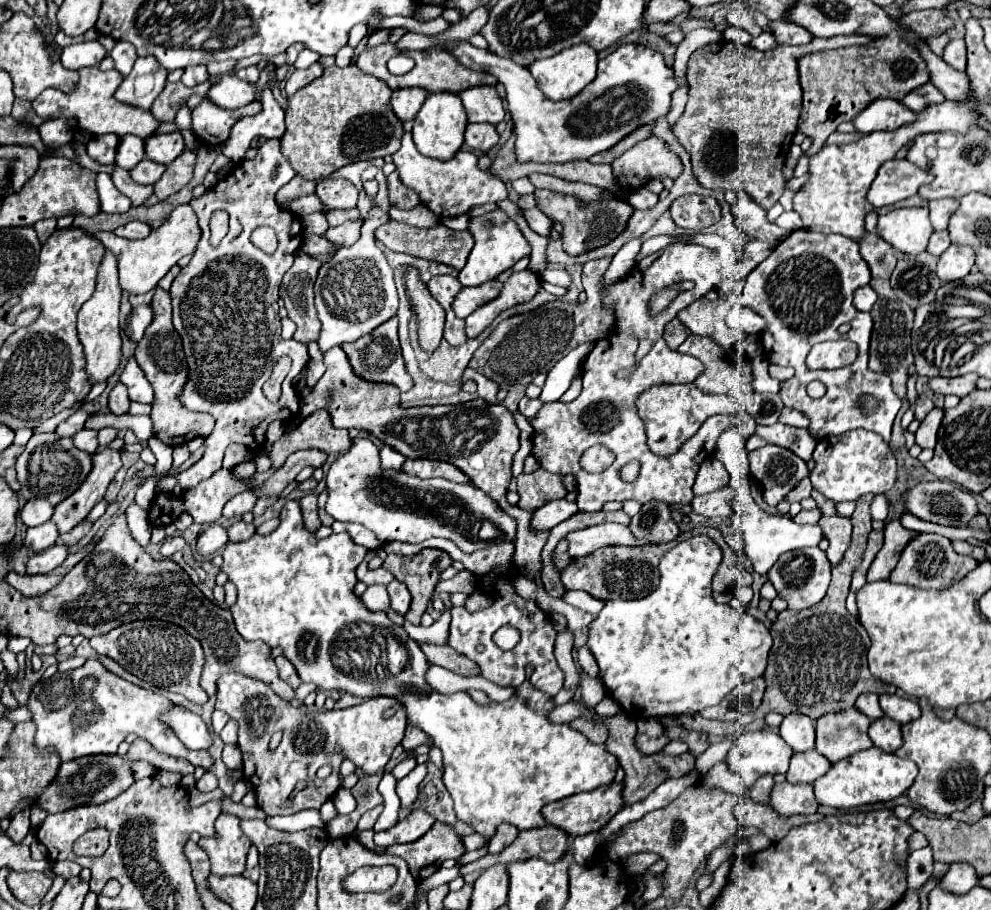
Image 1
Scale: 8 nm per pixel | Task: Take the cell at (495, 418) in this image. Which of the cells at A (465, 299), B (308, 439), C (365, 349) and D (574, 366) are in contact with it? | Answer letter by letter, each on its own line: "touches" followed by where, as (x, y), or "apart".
A: apart
B: touches (330, 418)
C: touches (363, 377)
D: apart

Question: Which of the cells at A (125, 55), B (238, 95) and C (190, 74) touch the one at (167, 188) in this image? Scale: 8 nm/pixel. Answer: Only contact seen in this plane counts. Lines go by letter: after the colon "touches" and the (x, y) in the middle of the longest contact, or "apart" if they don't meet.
A: apart
B: apart
C: apart

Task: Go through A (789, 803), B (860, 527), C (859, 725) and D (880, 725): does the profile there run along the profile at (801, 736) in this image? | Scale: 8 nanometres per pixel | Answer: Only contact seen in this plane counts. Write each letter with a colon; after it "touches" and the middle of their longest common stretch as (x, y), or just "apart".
A: apart
B: touches (801, 713)
C: touches (815, 734)
D: apart

